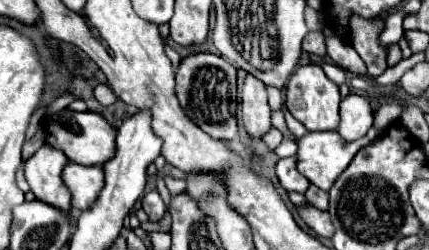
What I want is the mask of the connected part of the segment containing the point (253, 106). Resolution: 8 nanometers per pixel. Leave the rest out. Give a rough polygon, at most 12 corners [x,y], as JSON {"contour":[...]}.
{"contour":[[245,77],[241,115],[251,137],[269,133],[267,91]]}

